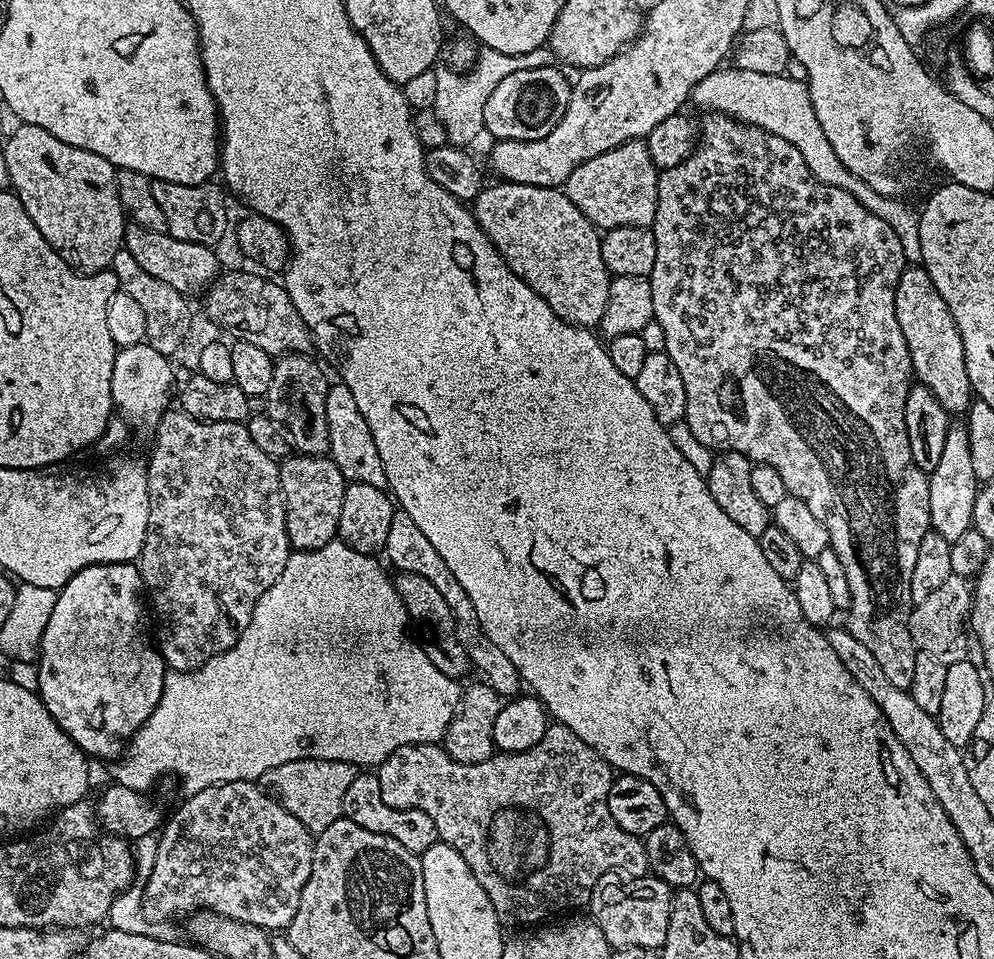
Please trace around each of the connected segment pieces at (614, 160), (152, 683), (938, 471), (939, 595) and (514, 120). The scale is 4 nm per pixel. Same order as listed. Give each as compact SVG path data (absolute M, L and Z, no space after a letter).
M643 139L627 140L606 154L598 154L598 158L590 158L590 162L582 162L562 185L562 191L597 230L651 229L658 210L658 170Z
M135 563L99 564L98 566L83 568L82 570L78 570L78 574L71 576L65 582L64 587L57 591L54 610L50 614L50 622L46 622L44 636L40 639L40 650L38 653L40 673L36 676L37 685L35 684L35 687L38 689L39 698L46 706L46 710L50 710L54 722L58 722L60 729L89 757L119 757L134 733L150 718L154 706L158 706L158 698L162 698L162 686L164 685L166 665L163 656L160 654L159 647L154 643L153 637L152 640L148 637L148 624L144 621L144 604L146 608L144 579L140 577L139 567Z
M949 427L942 458L938 467L928 473L930 486L930 528L942 534L948 543L956 546L967 532L973 531L974 502L978 491L978 481L974 474L974 462L970 459L970 438L967 427Z
M953 574L950 578L946 578L946 582L942 582L942 586L938 586L938 590L922 598L922 602L912 605L908 625L910 638L914 638L917 652L931 654L934 658L938 658L938 662L947 665L969 659L970 636L966 631L966 625L970 620L973 595L973 585L969 581L967 584L960 574Z
M553 66L542 69L519 70L514 74L507 74L498 86L494 87L494 92L490 98L486 98L484 132L492 135L493 141L498 140L541 140L562 122L562 114L572 103L572 84L562 73L559 67Z

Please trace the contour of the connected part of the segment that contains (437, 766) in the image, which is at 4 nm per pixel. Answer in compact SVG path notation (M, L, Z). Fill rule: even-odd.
M549 723L542 742L538 742L538 746L530 746L530 750L493 754L486 762L474 762L473 764L454 762L454 758L450 758L450 754L439 743L407 744L394 750L394 754L390 754L384 759L375 769L374 774L378 778L378 786L382 790L382 802L386 802L386 806L422 810L422 814L434 818L434 826L438 830L440 840L449 844L454 850L458 850L458 854L462 854L462 858L466 858L466 866L470 866L470 870L474 870L474 878L478 878L478 882L482 882L482 890L486 890L494 910L501 918L508 919L509 916L510 919L518 920L524 923L521 925L526 926L529 925L526 924L528 922L547 919L546 916L551 912L576 908L582 904L587 905L591 901L594 886L598 882L598 878L602 878L602 874L615 872L626 876L649 875L648 855L643 839L622 830L622 826L618 826L618 822L614 822L614 817L610 814L608 795L614 779L613 769L593 748L586 746L586 742L582 742L582 738L578 738L578 734L574 734L574 730L570 730L562 723Z

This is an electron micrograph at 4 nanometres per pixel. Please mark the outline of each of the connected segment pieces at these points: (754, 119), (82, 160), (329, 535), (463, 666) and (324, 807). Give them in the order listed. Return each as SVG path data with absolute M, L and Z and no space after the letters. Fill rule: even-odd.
M721 66L715 68L702 82L696 84L694 100L702 107L708 108L709 113L721 116L732 116L741 124L751 124L754 128L761 128L778 138L786 138L806 158L806 166L814 174L814 178L822 184L838 186L847 192L853 192L859 200L867 206L869 212L878 214L888 221L891 228L900 233L904 241L904 259L909 265L916 266L922 261L922 246L914 236L914 216L903 212L896 205L895 199L879 196L874 190L867 188L857 176L852 176L838 162L838 154L830 150L830 142L826 142L826 134L822 134L822 126L818 122L818 114L814 114L812 99L808 93L807 83L803 79L795 80L792 74L779 76L778 74L758 74L755 70L742 70L735 66Z
M21 122L3 143L11 191L22 202L26 214L30 214L30 222L38 226L38 234L70 267L84 274L105 271L114 254L122 251L126 227L116 185L118 169L90 150L54 138L42 126Z
M299 454L287 455L279 461L279 466L289 545L297 552L309 552L337 539L346 487L342 470L328 456Z
M401 572L395 577L394 583L409 621L414 625L415 631L416 628L420 631L420 649L442 674L455 680L462 679L461 677L471 669L471 660L456 636L456 619L454 614L450 614L450 606L446 606L446 598L442 598L436 587L431 582L426 582L426 578L422 578L422 574Z
M299 759L271 767L260 776L258 782L266 790L273 787L273 793L283 807L294 814L309 832L318 834L331 822L341 819L345 790L359 774L359 767L352 763L332 759Z

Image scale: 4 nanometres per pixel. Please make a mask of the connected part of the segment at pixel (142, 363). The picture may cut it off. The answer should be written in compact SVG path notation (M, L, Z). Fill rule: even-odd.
M148 343L119 349L114 358L112 403L119 419L140 432L155 433L158 422L169 411L168 395L172 392L172 363L169 357L158 354Z

